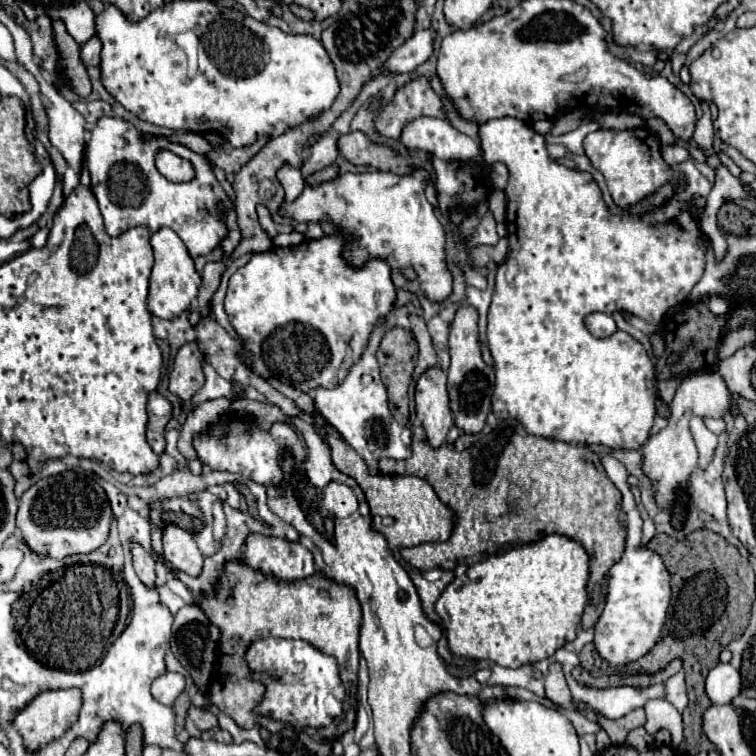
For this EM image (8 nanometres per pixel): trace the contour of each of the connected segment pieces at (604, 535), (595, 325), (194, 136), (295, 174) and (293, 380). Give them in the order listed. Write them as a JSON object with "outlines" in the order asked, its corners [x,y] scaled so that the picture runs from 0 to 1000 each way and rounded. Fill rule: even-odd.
{"outlines":[[[[664,557],[659,567],[651,570],[646,578],[648,586],[632,586],[622,594],[614,594],[606,599],[601,591],[585,589],[582,594],[571,594],[563,583],[548,581],[545,583],[545,604],[537,607],[537,628],[556,631],[571,642],[582,663],[593,668],[603,679],[603,694],[598,700],[598,708],[587,718],[574,721],[553,721],[548,726],[534,726],[532,737],[556,755],[569,755],[577,750],[587,750],[587,742],[603,742],[614,737],[624,737],[630,731],[648,734],[648,731],[664,731],[669,724],[683,721],[698,721],[709,718],[714,710],[738,705],[746,708],[762,718],[767,718],[775,731],[780,734],[780,766],[778,766],[778,787],[780,800],[775,803],[775,811],[770,813],[770,832],[786,829],[786,824],[794,816],[794,806],[799,806],[799,771],[804,763],[804,753],[820,742],[825,731],[825,716],[828,716],[828,679],[820,676],[823,655],[820,649],[807,639],[807,634],[799,626],[799,618],[794,615],[791,599],[786,599],[775,589],[759,589],[759,586],[743,586],[743,583],[728,583],[728,581],[709,581],[698,578],[693,567],[683,557]],[[669,567],[677,570],[677,575],[669,575]],[[701,583],[714,583],[717,591],[704,589]]],[[[783,414],[775,419],[775,430],[778,430],[778,438],[786,443],[786,446],[807,446],[812,438],[815,438],[815,427],[807,417],[802,414]]],[[[230,176],[230,179],[220,181],[220,184],[222,184],[222,187],[228,187],[228,189],[246,192],[249,197],[254,197],[254,200],[259,200],[259,202],[267,202],[267,205],[272,205],[272,202],[280,197],[280,192],[278,192],[270,181],[265,181],[262,176],[243,176],[243,179]]],[[[376,218],[370,224],[370,242],[378,253],[378,266],[389,266],[402,250],[402,237],[399,237],[397,224],[389,224],[384,218]]],[[[443,307],[418,319],[405,316],[389,327],[360,327],[357,332],[336,335],[331,345],[304,366],[296,409],[317,448],[320,478],[333,493],[347,501],[357,501],[360,496],[373,507],[384,504],[386,512],[407,520],[418,512],[442,515],[479,472],[489,440],[511,425],[511,417],[521,406],[524,382],[511,345],[492,343],[479,356],[468,356],[452,343],[452,324],[452,311]]]]}

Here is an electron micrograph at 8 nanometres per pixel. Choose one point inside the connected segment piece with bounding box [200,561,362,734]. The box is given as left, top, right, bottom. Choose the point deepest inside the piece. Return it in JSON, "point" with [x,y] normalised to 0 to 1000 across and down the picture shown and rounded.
{"point":[329,802]}

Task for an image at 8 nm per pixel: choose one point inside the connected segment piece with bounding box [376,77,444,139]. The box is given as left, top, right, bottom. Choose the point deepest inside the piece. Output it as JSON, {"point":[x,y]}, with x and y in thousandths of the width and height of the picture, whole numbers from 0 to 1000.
{"point":[550,131]}

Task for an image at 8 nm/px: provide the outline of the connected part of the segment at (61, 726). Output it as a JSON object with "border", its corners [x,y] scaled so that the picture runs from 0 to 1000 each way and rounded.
{"border":[[[74,911],[74,914],[61,914],[53,917],[32,940],[26,940],[19,951],[19,962],[26,967],[32,975],[32,983],[37,991],[50,991],[79,972],[95,959],[106,938],[106,917],[101,911]]]}

